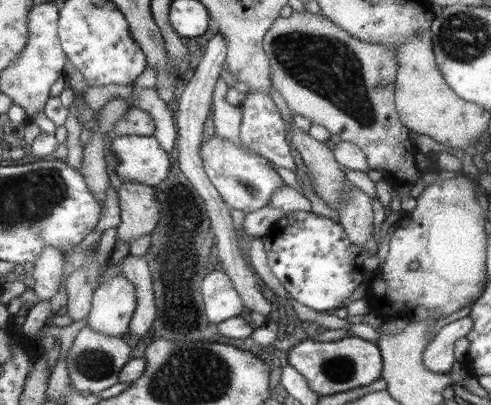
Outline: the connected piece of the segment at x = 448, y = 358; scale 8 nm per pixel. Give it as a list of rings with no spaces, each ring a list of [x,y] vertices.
[[[467,316],[443,325],[422,350],[423,366],[434,373],[448,374],[451,365],[455,362],[453,355],[455,340],[467,336],[471,328],[473,321]]]

